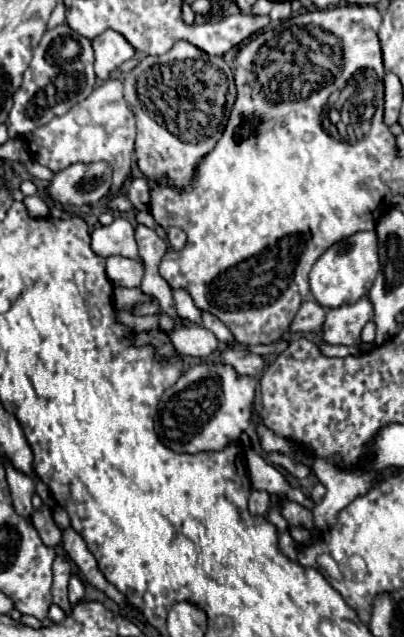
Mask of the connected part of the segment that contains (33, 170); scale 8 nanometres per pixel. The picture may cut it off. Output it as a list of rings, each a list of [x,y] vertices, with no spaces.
[[[29,160],[26,164],[26,168],[28,172],[41,180],[47,180],[50,181],[55,176],[55,173],[53,173],[49,168],[41,166],[38,162]]]

